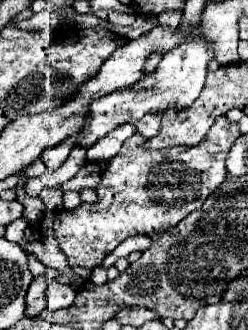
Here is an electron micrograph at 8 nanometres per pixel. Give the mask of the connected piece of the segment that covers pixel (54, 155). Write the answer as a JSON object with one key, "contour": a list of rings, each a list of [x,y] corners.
{"contour":[[[72,138],[64,140],[64,142],[58,144],[58,146],[52,146],[52,148],[44,150],[44,162],[46,162],[48,170],[50,170],[50,172],[56,172],[56,170],[66,162],[70,150],[72,150]]]}

